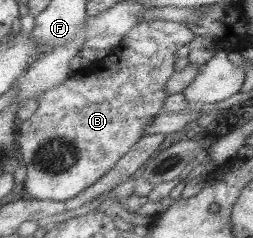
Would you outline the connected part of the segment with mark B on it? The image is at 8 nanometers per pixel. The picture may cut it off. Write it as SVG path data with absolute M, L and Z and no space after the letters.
M149 20L136 23L121 36L116 72L110 76L98 76L100 80L88 82L88 76L78 76L80 70L68 76L62 84L46 90L38 97L35 112L17 127L21 161L25 164L23 180L25 196L35 200L61 202L74 198L106 174L122 158L128 149L144 136L144 126L162 113L168 95L164 88L168 78L175 72L175 51L184 44L193 44L194 36L182 22Z

